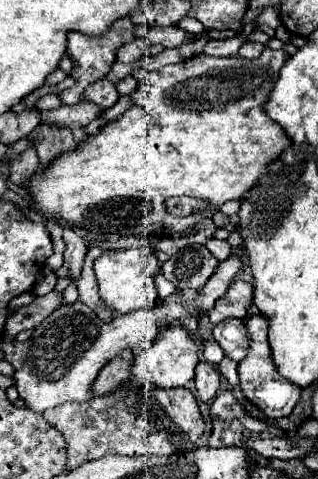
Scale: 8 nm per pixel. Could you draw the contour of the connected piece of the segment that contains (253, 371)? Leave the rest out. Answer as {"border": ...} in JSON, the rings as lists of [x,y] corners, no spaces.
{"border":[[[265,314],[251,316],[247,320],[247,328],[249,328],[249,334],[251,334],[251,350],[249,350],[247,358],[239,362],[241,390],[267,416],[271,416],[271,418],[287,416],[293,410],[293,406],[297,404],[297,400],[301,396],[301,388],[297,384],[293,384],[291,380],[287,380],[285,376],[281,376],[279,370],[277,370],[277,366],[275,366],[275,362],[273,362],[269,338],[267,338],[267,318],[265,318]]]}

